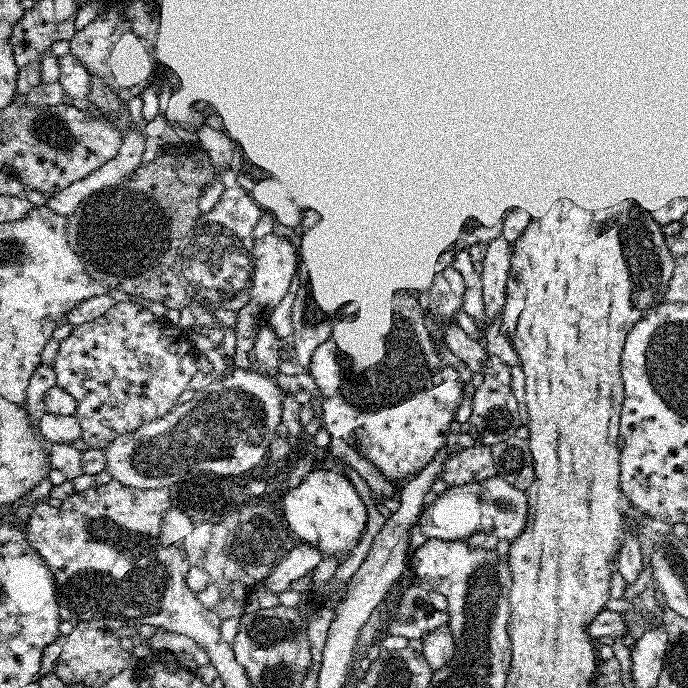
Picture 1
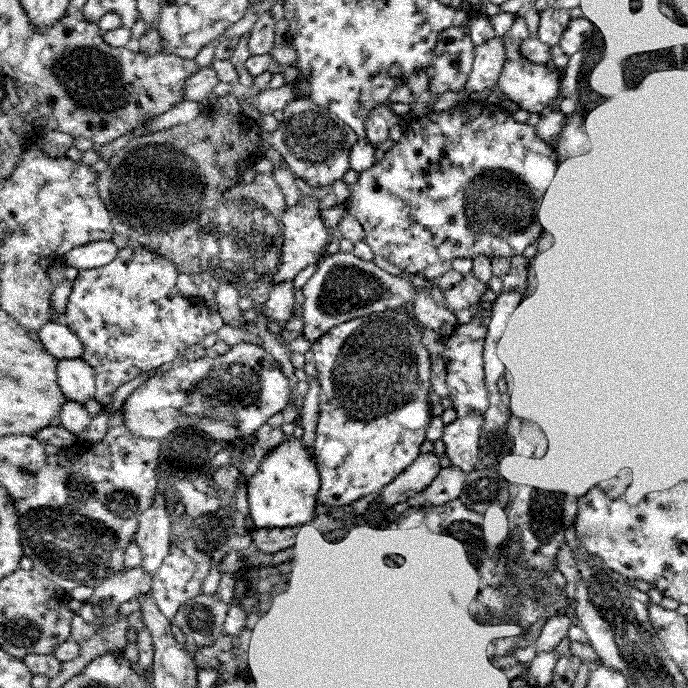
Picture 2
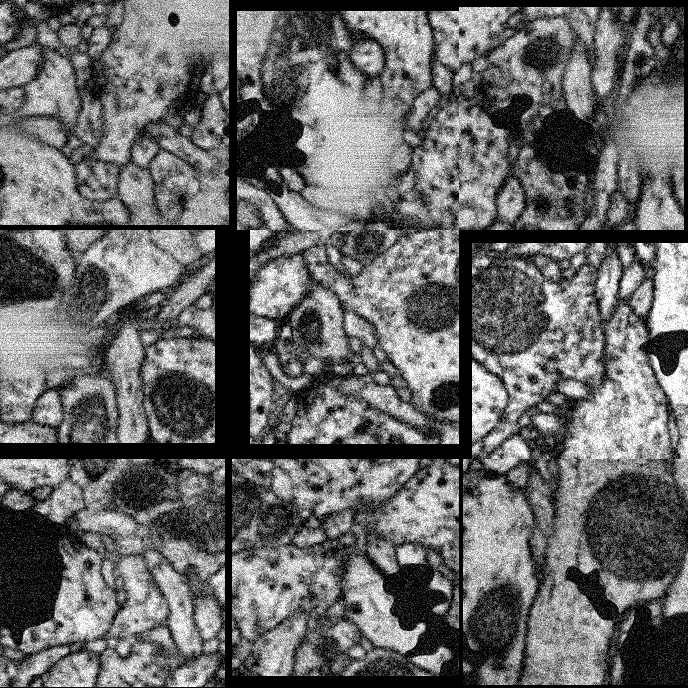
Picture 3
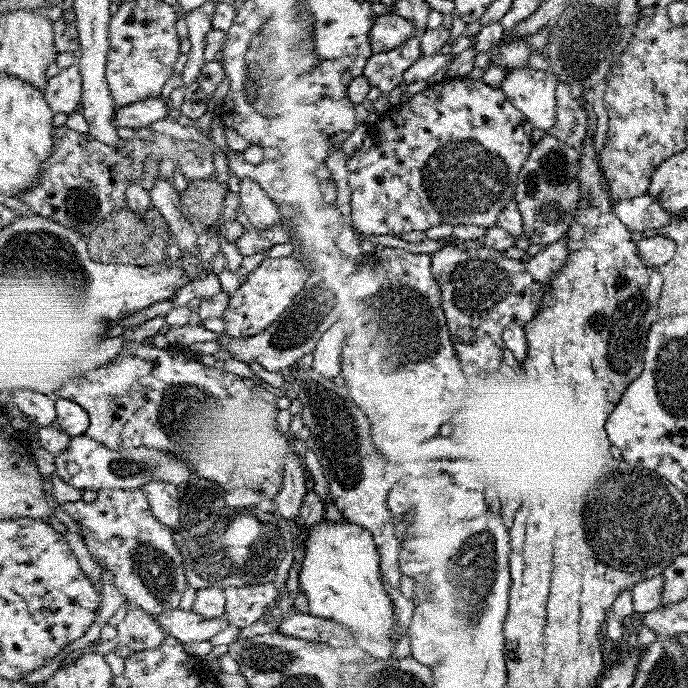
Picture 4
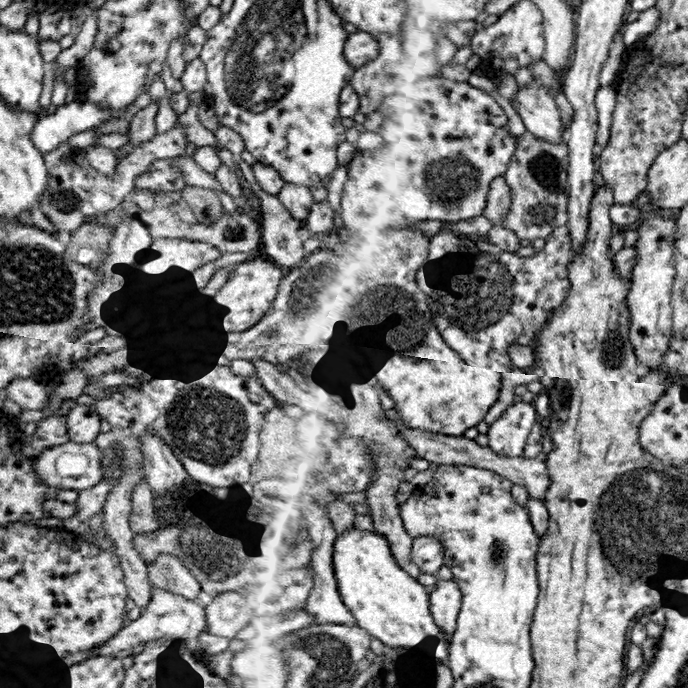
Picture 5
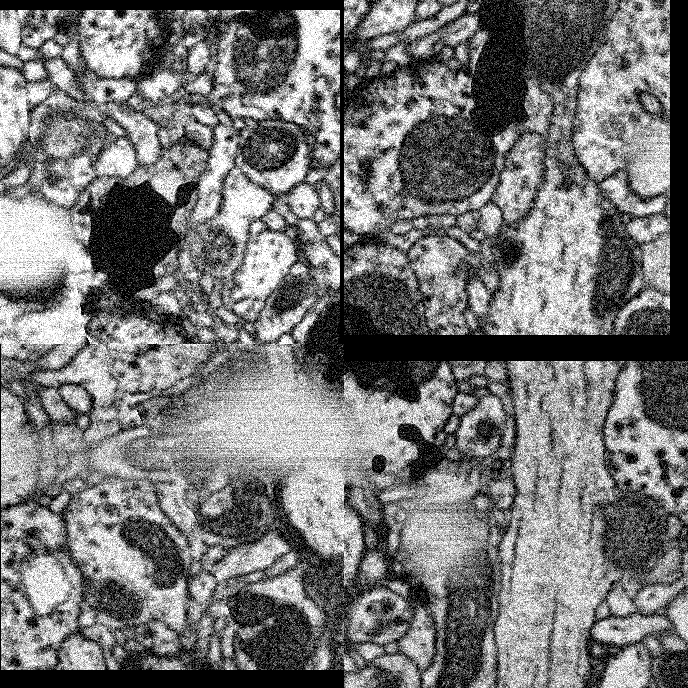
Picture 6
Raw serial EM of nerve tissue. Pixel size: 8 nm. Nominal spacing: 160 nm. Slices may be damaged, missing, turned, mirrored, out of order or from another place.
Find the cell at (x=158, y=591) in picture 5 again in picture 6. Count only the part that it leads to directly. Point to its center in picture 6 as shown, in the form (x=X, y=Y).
(x=249, y=559)

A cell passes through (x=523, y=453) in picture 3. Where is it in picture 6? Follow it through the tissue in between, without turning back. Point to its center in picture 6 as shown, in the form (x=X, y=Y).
(x=480, y=431)

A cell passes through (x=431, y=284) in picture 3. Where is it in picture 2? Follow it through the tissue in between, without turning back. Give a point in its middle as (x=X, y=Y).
(x=375, y=382)

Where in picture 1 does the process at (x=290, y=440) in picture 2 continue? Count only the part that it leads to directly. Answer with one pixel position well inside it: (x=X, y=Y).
(x=327, y=511)

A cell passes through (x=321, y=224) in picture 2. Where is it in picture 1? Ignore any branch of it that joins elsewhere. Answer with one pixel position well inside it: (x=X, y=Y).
(x=276, y=261)

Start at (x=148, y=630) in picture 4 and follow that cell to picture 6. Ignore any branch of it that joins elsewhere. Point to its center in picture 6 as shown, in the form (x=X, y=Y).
(x=158, y=636)

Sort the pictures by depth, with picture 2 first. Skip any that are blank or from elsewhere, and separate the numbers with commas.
2, 1, 6, 4, 5, 3

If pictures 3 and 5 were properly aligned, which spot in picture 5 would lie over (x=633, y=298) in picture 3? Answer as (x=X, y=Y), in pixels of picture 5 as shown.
(x=607, y=276)

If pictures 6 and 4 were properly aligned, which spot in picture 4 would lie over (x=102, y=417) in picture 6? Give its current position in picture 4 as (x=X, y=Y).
(x=99, y=429)

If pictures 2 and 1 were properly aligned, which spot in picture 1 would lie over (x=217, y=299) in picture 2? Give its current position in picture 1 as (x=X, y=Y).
(x=201, y=329)

